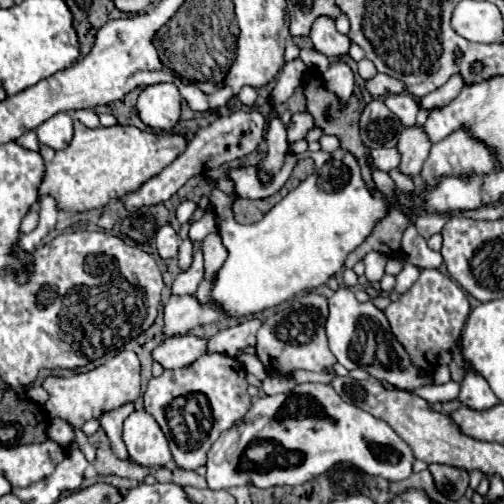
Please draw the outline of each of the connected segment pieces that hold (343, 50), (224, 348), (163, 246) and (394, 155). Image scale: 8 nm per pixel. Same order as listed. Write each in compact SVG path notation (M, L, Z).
M322 16L314 22L310 38L314 42L314 48L328 58L342 58L350 50L350 38L340 34L334 28L334 20L330 20L326 16Z
M250 318L236 326L230 326L208 340L208 352L236 356L240 348L256 342L256 332L260 326L262 326L262 320L258 318Z
M162 226L156 232L156 248L164 260L178 256L178 244L180 244L180 240L178 240L178 234L172 226Z
M376 148L376 150L370 150L370 156L374 160L374 166L384 172L388 172L400 164L398 148Z

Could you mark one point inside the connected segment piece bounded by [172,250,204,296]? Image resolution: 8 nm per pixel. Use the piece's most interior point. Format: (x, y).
(187, 282)

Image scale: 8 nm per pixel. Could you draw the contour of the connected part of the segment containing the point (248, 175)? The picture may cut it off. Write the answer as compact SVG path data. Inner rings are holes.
M288 152L288 154L286 154L286 160L284 160L284 166L280 168L280 172L276 172L276 174L272 176L270 182L262 182L262 180L260 180L260 174L258 174L260 170L258 170L258 166L232 168L232 170L228 171L227 175L230 175L230 178L234 180L234 190L236 190L236 195L240 196L240 198L250 198L250 200L268 198L268 196L272 196L274 192L278 192L278 190L286 184L286 180L288 180L288 176L290 176L294 164L298 162L298 158L300 158L300 156Z

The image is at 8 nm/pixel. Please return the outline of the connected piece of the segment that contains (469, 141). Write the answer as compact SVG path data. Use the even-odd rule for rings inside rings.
M458 128L444 140L432 144L422 166L422 178L426 184L436 184L444 174L484 174L498 166L492 148L470 136L468 128Z

